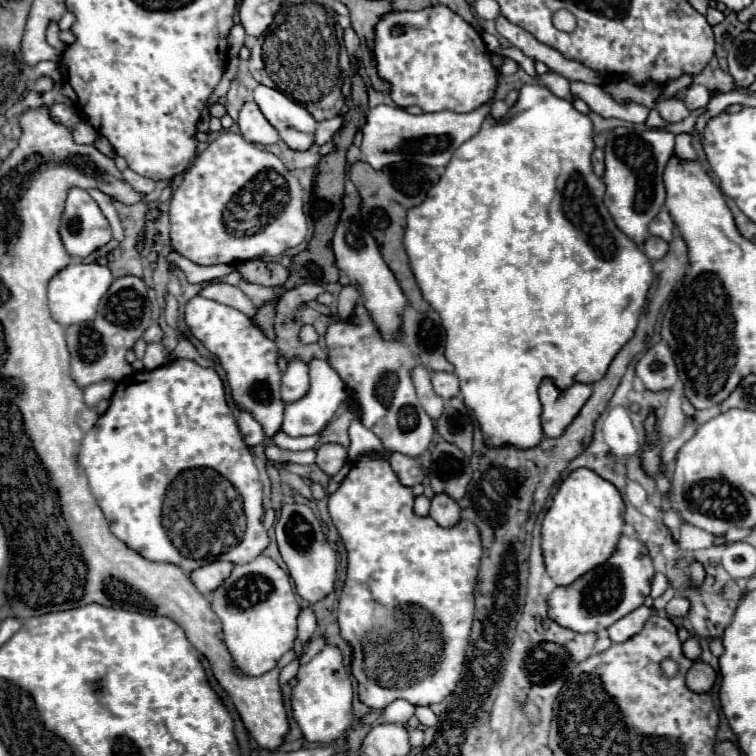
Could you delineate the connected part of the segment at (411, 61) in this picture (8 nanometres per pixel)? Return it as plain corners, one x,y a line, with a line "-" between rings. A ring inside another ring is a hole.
437,5
425,11
403,11
403,13
387,13
383,21
375,27
375,67
379,77
391,85
391,99
397,107
417,105
425,113
437,111
455,111
455,113
469,113
479,105
491,101
497,95
499,87
499,73
495,71
489,49
481,39
481,33
465,23
459,15
451,9
-
393,25
405,25
407,31
401,37
391,35

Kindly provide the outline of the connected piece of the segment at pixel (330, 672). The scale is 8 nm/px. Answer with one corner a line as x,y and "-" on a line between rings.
326,645
307,665
299,667
297,685
291,691
293,719
307,741
335,743
337,737
351,727
351,699
353,687
343,667
343,655
339,648

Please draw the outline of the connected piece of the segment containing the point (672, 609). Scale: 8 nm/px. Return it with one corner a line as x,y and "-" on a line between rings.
673,597
665,607
669,617
685,617
689,611
689,601
683,597

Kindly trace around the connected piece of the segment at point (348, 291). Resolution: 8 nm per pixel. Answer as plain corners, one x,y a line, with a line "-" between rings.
345,285
337,297
337,317
347,319
353,313
357,301
359,301
359,291
353,285

